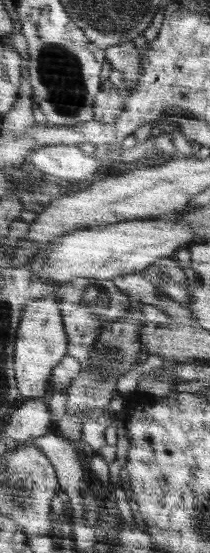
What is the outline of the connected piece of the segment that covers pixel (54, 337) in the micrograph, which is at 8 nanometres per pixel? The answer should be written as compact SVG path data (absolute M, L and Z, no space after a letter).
M53 293L51 297L43 297L27 305L16 339L16 373L22 396L48 399L53 392L55 369L70 355L70 337L57 294Z

